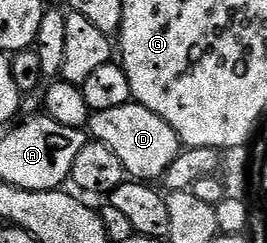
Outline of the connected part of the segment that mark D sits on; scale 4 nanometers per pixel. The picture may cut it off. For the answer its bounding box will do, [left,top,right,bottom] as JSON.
[86,100,182,180]

